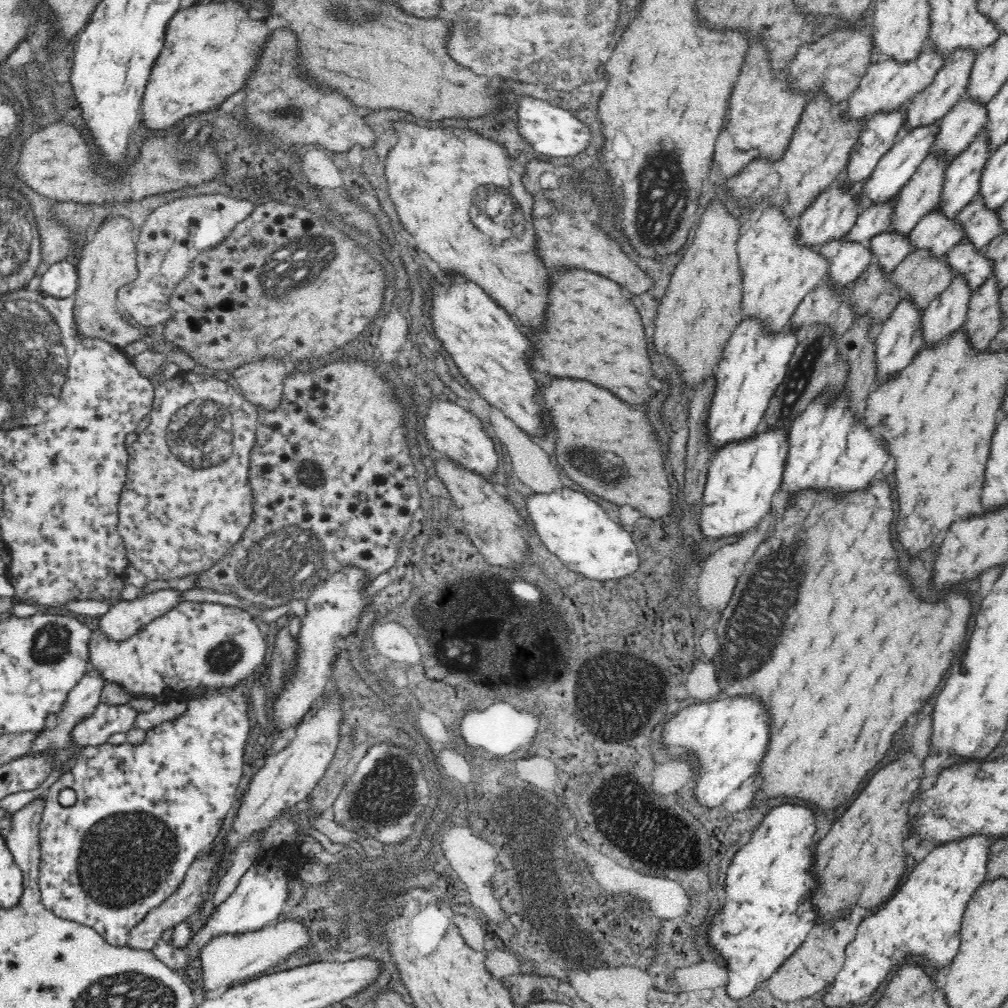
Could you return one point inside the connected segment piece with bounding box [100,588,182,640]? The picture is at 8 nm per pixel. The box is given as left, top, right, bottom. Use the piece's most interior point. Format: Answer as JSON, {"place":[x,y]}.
{"place":[125,618]}

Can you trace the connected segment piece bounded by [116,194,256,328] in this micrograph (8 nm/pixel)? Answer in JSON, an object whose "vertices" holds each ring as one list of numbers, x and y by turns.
{"vertices":[[194,194,156,208,146,218,142,230,136,236,138,278,116,290,120,308,136,320,134,324,148,328,164,326,170,318,176,316,172,298,176,294,176,286,188,278,188,272,192,272,192,264,200,258,200,254,208,254,208,250,222,246,222,242,226,242,240,226,240,222,250,218,254,210,256,202,250,198,236,200,222,194]]}

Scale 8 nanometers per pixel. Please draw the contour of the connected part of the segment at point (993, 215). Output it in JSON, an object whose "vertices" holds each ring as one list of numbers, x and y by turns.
{"vertices":[[976,194,956,216,964,224,966,236,974,240,976,248,986,248,992,238,1000,236,1004,232,1002,218,1000,218,1000,208,992,210,986,206,984,196]]}

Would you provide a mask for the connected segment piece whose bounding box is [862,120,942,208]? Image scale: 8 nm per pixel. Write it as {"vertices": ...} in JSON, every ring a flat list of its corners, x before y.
{"vertices":[[938,120,936,124,930,124,930,126,904,130,900,134,898,142,880,158,874,174,868,178,868,184,864,186,864,198,862,198,864,208,872,202,884,202,886,198,898,194,910,182,910,176,914,176,914,172,924,162,924,158,930,154,930,150,934,150,934,144,936,144,938,134,940,134,940,124,942,124,942,120]]}

